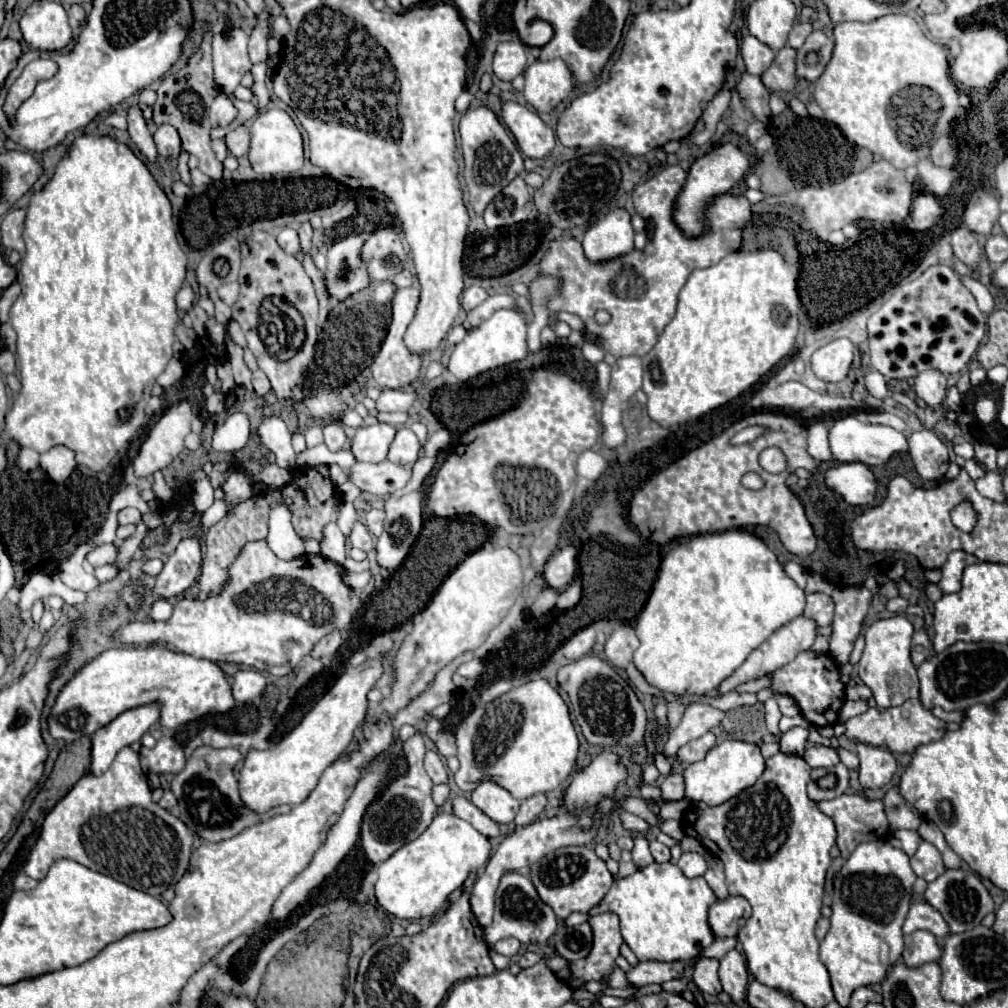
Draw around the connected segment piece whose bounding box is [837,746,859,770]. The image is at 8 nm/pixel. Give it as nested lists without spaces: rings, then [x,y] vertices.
[[[837,748],[837,754],[841,756],[841,762],[847,766],[847,768],[853,768],[853,770],[857,770],[859,768],[859,758],[857,758],[857,754],[855,752],[849,752],[847,748]]]

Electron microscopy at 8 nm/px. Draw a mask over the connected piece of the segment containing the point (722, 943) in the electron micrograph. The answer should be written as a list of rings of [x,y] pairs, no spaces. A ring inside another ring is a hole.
[[[729,938],[729,940],[715,940],[709,948],[705,948],[699,958],[715,958],[721,960],[729,950],[733,950],[737,944],[737,938]]]

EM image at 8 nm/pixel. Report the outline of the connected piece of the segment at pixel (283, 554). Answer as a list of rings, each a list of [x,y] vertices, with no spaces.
[[[283,506],[271,508],[269,512],[267,544],[275,552],[275,556],[281,560],[293,560],[305,554],[303,540],[297,536],[291,524],[291,512]]]

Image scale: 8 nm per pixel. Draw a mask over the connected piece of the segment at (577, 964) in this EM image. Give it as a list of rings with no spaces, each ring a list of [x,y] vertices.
[[[599,914],[589,920],[589,926],[593,930],[593,948],[587,958],[571,962],[569,982],[579,978],[581,982],[597,980],[605,984],[609,974],[615,970],[615,958],[623,944],[619,920],[613,914]]]

